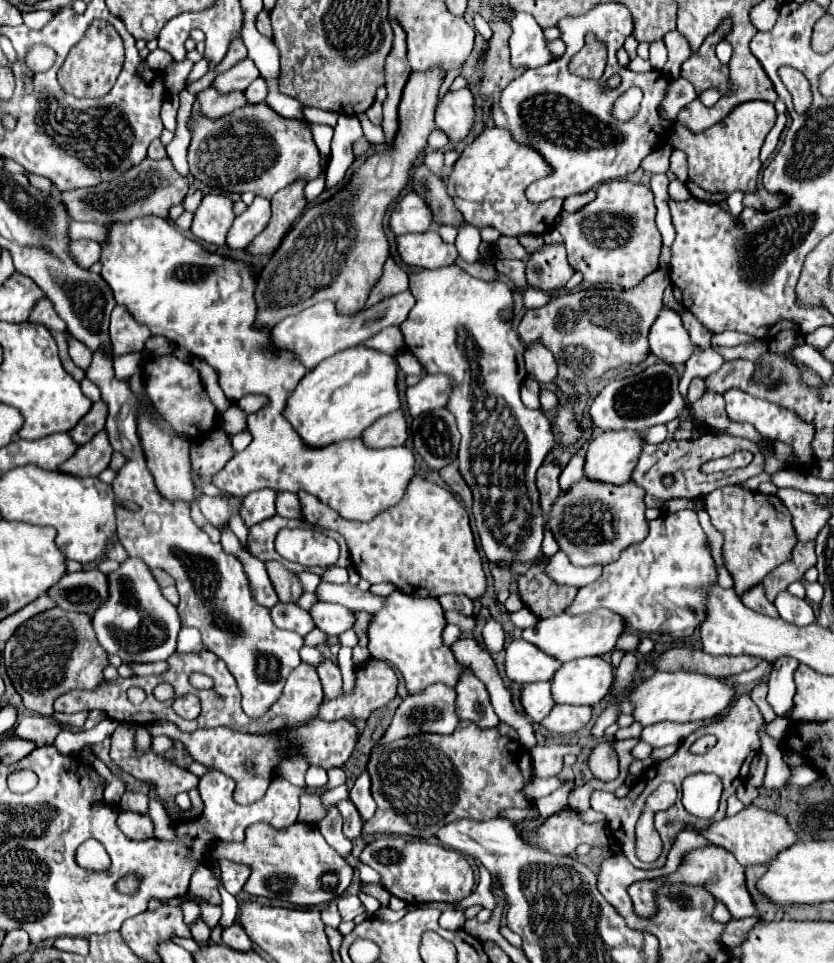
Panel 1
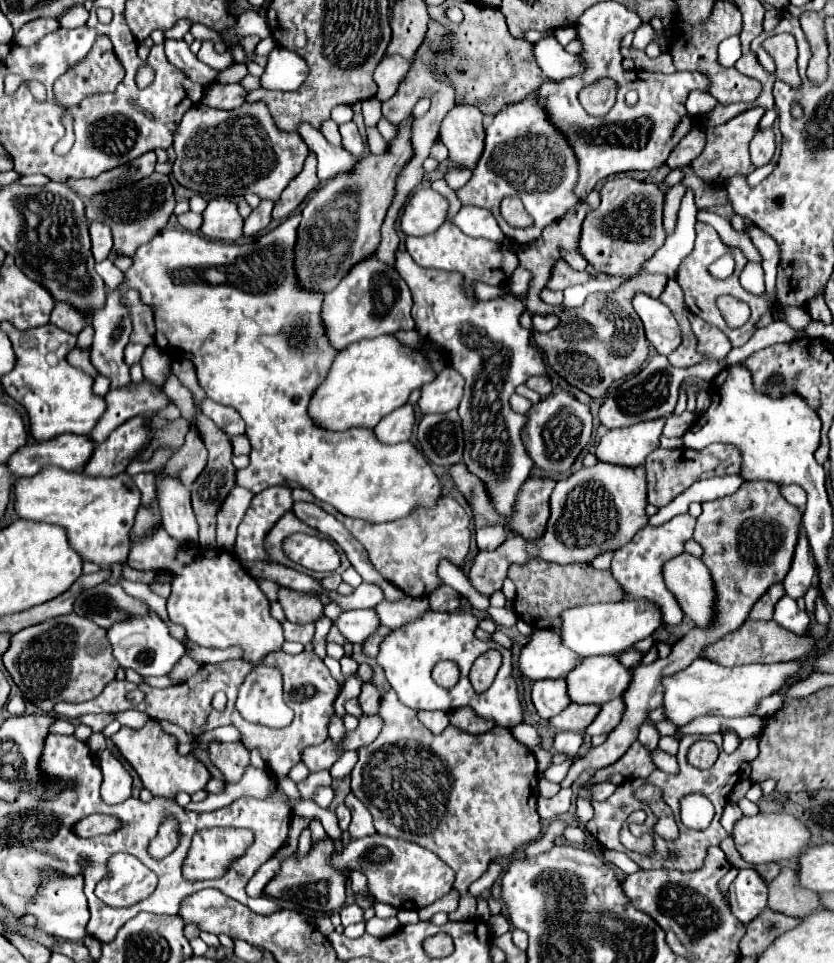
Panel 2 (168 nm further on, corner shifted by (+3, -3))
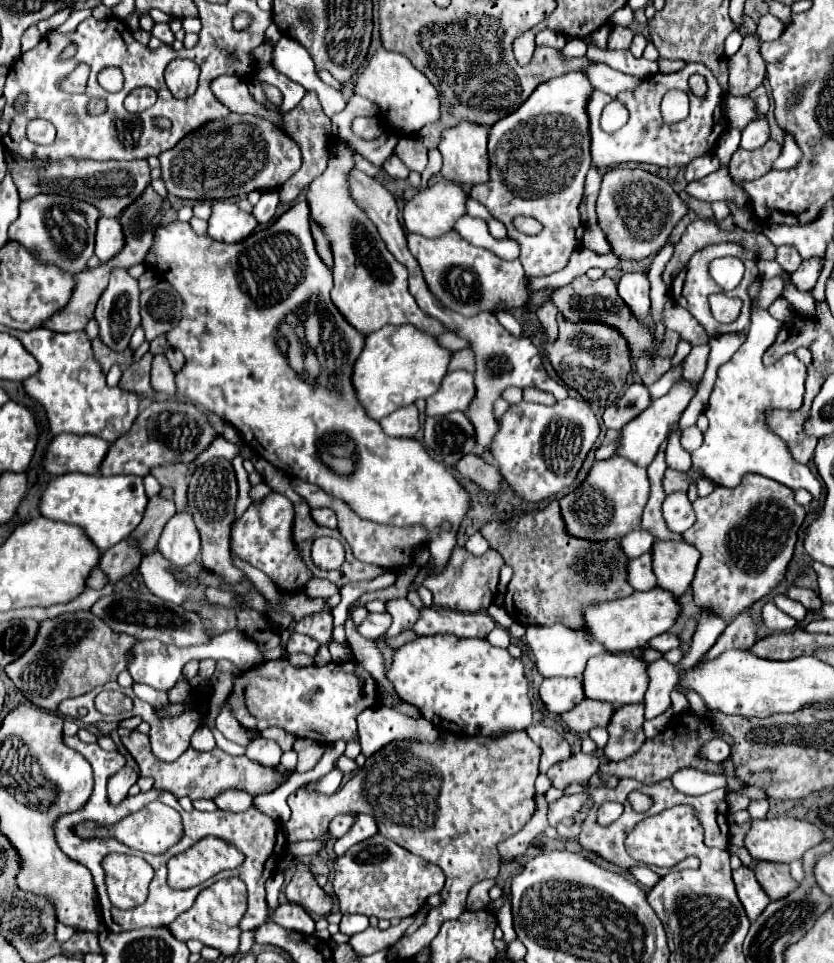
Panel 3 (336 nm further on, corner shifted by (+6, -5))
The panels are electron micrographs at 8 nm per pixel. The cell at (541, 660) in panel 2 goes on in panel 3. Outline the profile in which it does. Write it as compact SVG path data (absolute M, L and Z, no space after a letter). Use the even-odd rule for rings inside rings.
M553 624L553 626L527 626L525 634L527 646L535 654L535 664L541 676L551 678L551 676L583 676L585 664L591 656L607 652L607 648L601 642L593 642L591 634L587 630L571 630L563 624Z

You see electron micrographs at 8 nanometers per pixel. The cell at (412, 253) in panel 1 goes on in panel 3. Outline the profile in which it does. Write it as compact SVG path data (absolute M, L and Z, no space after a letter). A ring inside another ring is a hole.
M451 230L441 238L407 234L409 250L417 258L431 294L435 294L435 298L443 306L463 316L475 316L481 312L497 312L497 310L517 310L525 306L533 290L529 288L529 280L523 272L521 262L501 260L485 248L471 246L457 232L455 234L453 232L455 230Z

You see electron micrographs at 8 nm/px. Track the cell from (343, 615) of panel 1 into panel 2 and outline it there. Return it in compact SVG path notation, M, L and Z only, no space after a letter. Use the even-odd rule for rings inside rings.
M348 610L342 612L334 624L348 642L362 644L380 626L380 620L372 610Z

